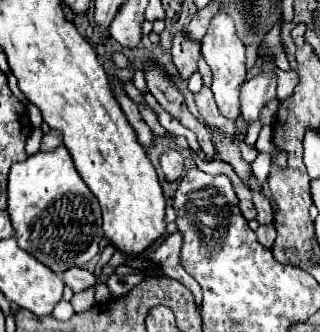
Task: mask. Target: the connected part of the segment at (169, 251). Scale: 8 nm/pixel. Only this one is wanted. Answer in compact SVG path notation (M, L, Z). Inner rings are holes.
M173 233L163 245L159 245L153 255L149 257L157 269L161 271L161 275L165 277L171 277L179 283L183 283L195 297L195 305L197 305L197 311L201 311L201 287L197 285L197 281L185 273L185 269L181 267L181 261L179 261L179 251L181 251L181 235L179 233Z

